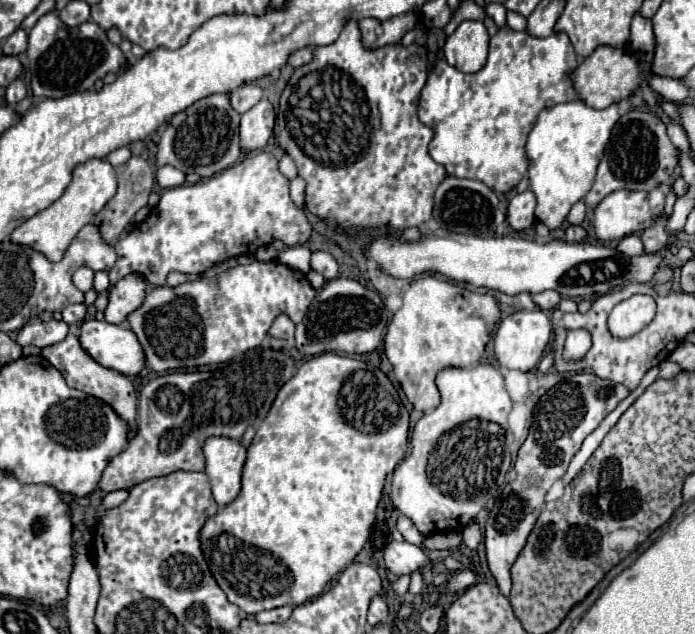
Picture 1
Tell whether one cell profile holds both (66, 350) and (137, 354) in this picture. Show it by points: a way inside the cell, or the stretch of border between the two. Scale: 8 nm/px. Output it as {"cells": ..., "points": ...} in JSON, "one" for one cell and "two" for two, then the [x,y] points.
{"cells":"two","points":[[76,329],[78,332],[78,342],[81,344],[81,347],[99,365],[131,378]]}

